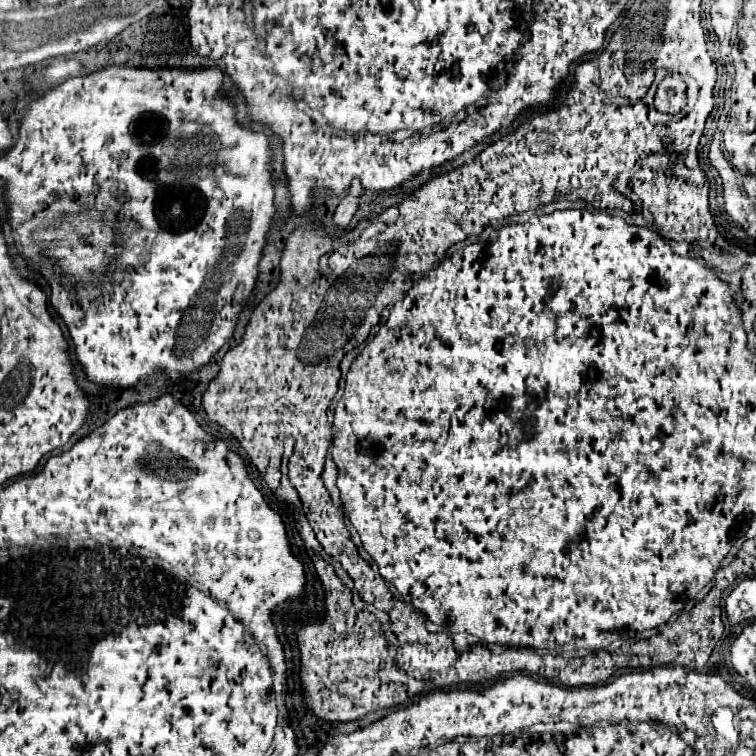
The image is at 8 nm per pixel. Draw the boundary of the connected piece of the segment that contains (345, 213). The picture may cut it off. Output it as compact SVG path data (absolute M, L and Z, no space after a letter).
M356 180L356 182L350 186L348 196L338 204L338 208L336 208L336 212L334 212L334 224L336 224L338 228L348 228L348 224L350 224L350 220L352 220L356 208L358 208L360 194L362 194L362 186L360 186L360 182Z

